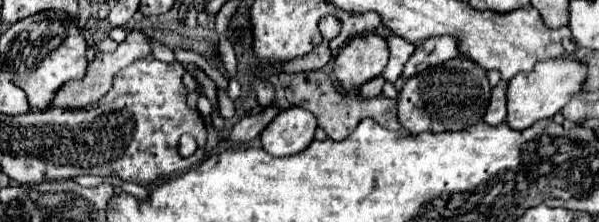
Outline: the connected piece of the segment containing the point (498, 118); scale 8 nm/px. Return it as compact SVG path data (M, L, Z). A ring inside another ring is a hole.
M501 81L493 91L491 91L491 103L483 115L483 121L491 127L495 125L501 125L505 121L505 115L507 115L507 109L505 109L505 103L507 103L507 97L505 97L505 87L507 83Z

